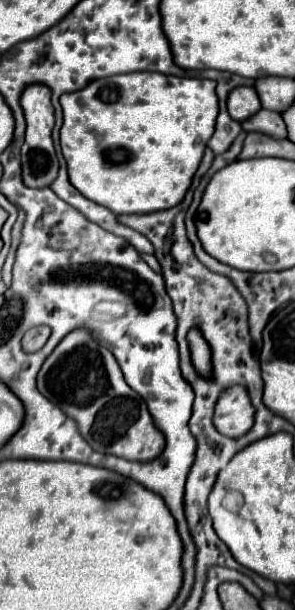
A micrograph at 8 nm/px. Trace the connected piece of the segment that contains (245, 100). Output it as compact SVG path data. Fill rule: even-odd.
M235 87L227 97L227 111L239 123L255 115L257 109L261 109L261 103L253 87Z

